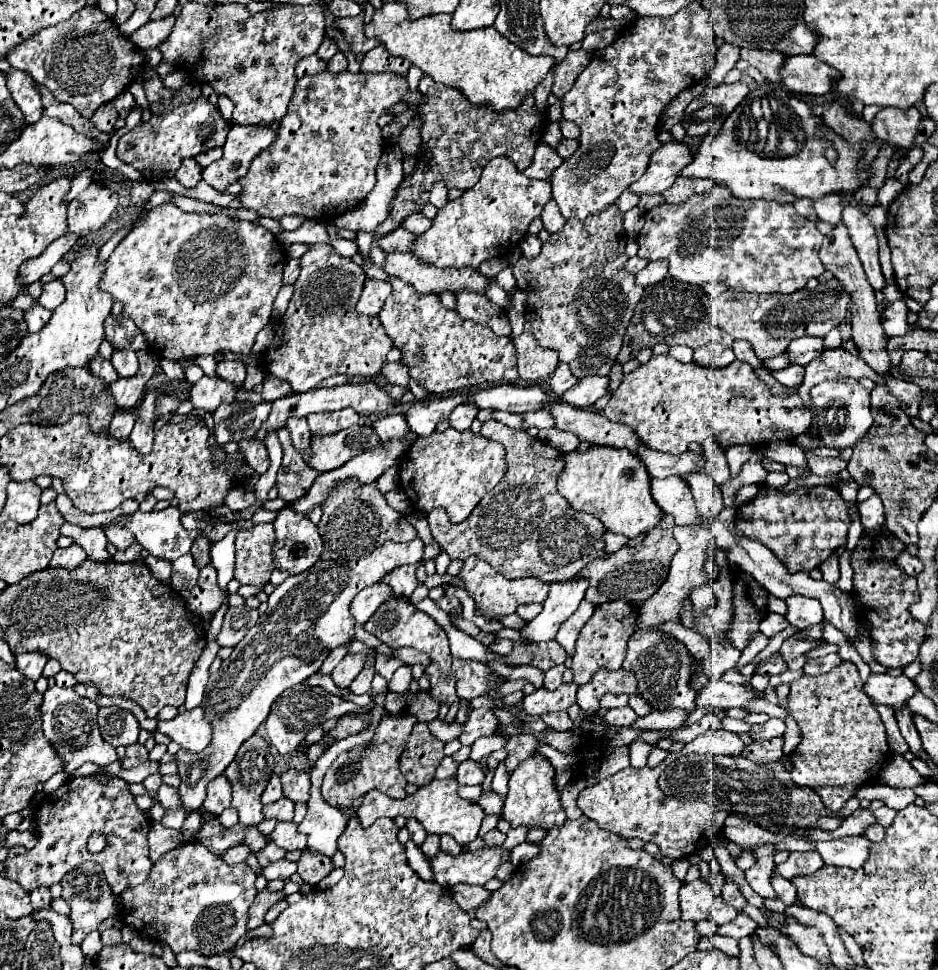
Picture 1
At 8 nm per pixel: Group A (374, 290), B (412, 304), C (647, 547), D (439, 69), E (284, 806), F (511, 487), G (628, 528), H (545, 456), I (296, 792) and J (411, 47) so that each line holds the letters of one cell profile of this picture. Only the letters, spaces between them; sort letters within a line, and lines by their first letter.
A
B
C
D J
E
F H
G
I

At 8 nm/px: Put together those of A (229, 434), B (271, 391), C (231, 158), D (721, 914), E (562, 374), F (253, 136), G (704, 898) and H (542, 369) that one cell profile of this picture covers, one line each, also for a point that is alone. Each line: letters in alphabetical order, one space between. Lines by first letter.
A
B
C F
D
E
G
H

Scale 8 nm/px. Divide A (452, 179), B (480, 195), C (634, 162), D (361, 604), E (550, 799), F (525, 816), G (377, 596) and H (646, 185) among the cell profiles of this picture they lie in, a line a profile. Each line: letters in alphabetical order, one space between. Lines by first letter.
A
B
C
D G
E F
H

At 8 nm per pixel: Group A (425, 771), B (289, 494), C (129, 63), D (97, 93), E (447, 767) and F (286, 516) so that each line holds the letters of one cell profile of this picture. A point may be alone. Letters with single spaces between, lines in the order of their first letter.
A
B
C D
E
F

